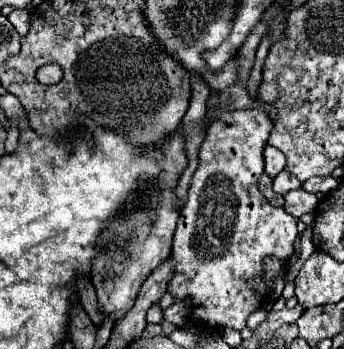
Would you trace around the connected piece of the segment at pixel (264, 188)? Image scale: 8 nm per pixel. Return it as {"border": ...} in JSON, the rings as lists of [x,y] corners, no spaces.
{"border":[[[268,174],[260,176],[260,192],[268,198],[268,202],[274,202],[274,206],[284,206],[284,198],[272,190],[272,178]]]}

